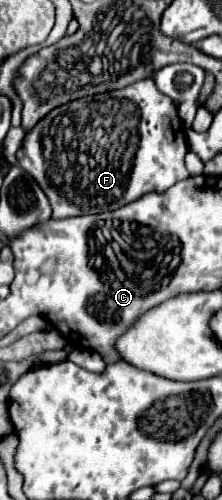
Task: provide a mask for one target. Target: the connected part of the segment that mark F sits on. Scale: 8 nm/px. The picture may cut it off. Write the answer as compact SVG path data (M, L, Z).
M150 77L140 79L124 89L96 93L52 109L48 117L42 117L36 127L24 135L22 145L16 151L16 165L32 175L40 189L44 189L52 205L52 219L114 211L150 191L164 193L176 181L190 177L184 167L188 149L186 133L184 129L176 129L172 121L180 121L176 103L170 97L164 97Z

